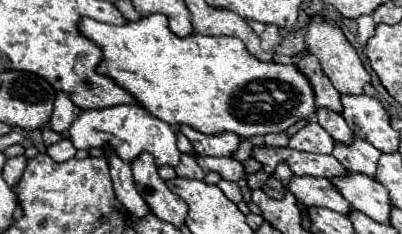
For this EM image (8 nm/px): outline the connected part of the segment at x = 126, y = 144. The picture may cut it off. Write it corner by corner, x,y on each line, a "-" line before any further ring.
116,105
108,109
82,111
78,119
74,119
74,123
70,125
68,139
74,143
76,149
106,149
106,145
114,145
114,149
118,149
118,157
122,157
128,163
132,163
142,153
152,153
156,157
156,167
176,167
182,155
176,147
176,135
172,127
152,117
146,109
138,105

